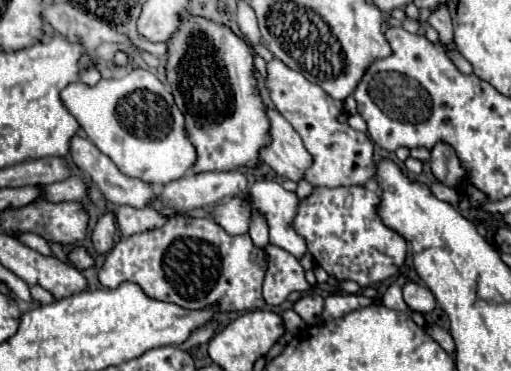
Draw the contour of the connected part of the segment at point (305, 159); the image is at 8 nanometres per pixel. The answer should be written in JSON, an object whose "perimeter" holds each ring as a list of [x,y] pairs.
{"perimeter":[[[265,108],[269,118],[269,136],[271,140],[259,150],[259,158],[269,164],[279,176],[293,182],[303,178],[305,168],[311,164],[311,156],[305,152],[305,146],[293,126],[273,108]]]}

